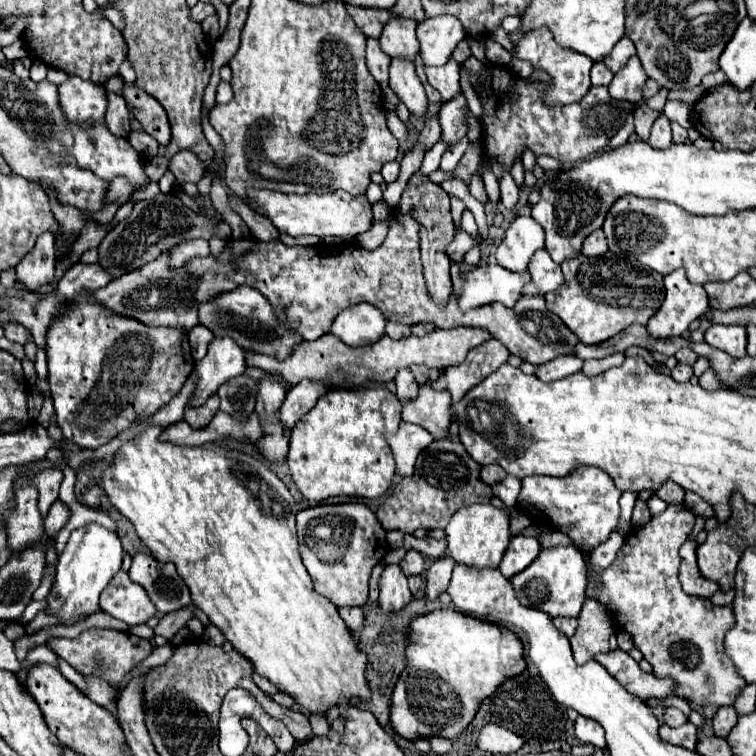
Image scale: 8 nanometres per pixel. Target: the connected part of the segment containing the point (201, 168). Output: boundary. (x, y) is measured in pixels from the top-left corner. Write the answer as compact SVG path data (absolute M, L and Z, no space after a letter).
M178 152L172 160L170 160L170 166L168 170L176 176L176 182L178 184L184 184L184 182L192 182L192 184L198 184L198 180L204 176L206 172L206 164L202 160L198 160L192 152Z

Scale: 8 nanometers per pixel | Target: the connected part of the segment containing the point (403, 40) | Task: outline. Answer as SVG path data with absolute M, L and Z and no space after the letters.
M392 16L388 26L384 26L384 32L378 42L384 54L388 54L390 58L402 58L406 62L414 62L420 48L416 40L416 22Z

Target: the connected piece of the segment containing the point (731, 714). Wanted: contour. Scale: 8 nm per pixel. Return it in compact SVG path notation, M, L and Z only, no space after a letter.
M722 706L718 708L712 724L714 724L714 736L720 736L720 738L726 738L728 732L732 730L732 726L736 724L738 720L738 714L732 706Z

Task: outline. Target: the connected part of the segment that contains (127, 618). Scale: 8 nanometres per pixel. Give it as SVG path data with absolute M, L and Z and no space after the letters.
M120 570L112 582L100 594L100 606L110 616L124 620L130 626L144 624L156 614L146 590L128 578L128 572Z

